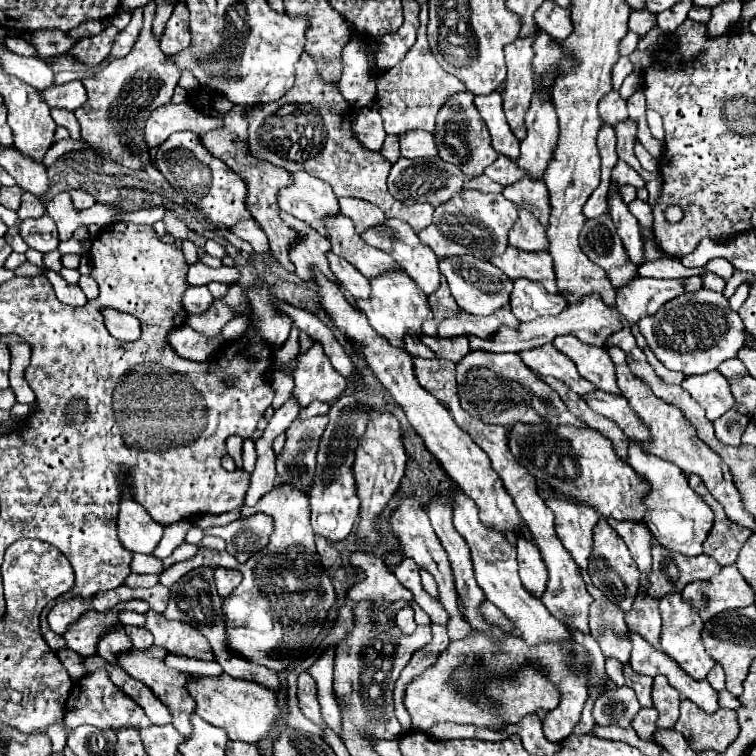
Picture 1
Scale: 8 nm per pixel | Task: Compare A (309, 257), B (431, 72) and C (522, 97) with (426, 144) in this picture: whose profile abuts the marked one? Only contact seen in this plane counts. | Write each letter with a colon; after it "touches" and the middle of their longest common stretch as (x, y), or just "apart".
A: apart
B: touches (416, 129)
C: apart

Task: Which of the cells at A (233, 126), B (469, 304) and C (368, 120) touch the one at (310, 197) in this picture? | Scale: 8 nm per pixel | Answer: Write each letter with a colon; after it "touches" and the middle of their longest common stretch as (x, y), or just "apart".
A: touches (281, 189)
B: apart
C: apart

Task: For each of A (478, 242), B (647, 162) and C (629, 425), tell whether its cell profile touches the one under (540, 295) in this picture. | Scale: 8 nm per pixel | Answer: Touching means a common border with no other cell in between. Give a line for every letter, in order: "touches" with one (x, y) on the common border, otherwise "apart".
A: apart
B: apart
C: apart

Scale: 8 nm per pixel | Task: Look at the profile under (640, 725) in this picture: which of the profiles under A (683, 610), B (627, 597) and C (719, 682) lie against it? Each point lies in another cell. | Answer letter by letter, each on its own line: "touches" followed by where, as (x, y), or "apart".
A: apart
B: apart
C: apart

